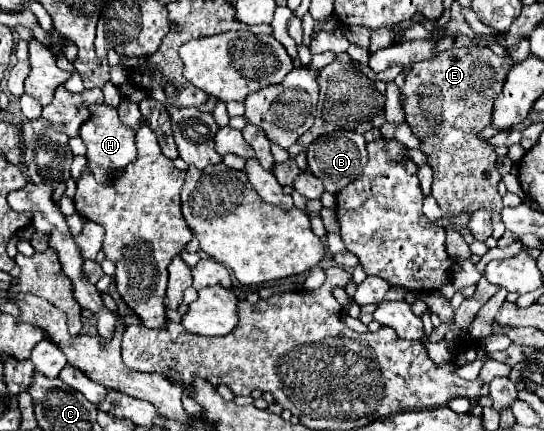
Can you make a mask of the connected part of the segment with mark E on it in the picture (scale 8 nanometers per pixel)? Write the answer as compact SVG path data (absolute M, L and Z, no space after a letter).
M489 47L457 49L441 53L429 61L415 63L407 71L407 81L401 89L407 123L423 141L421 151L433 167L433 197L437 199L437 205L445 211L445 215L459 215L461 211L487 207L492 214L492 236L496 240L505 233L500 216L502 197L497 193L501 175L495 167L495 147L481 139L479 133L491 125L493 103L503 89L511 65L511 59L497 57Z

